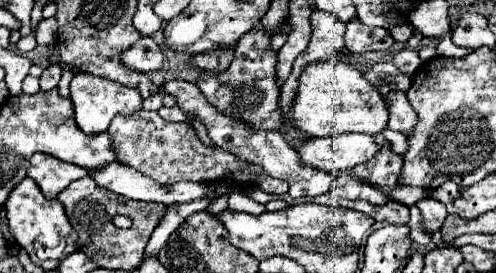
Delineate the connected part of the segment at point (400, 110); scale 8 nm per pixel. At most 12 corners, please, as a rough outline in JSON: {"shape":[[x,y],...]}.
{"shape":[[392,91],[386,99],[388,127],[410,137],[418,117],[406,93]]}

